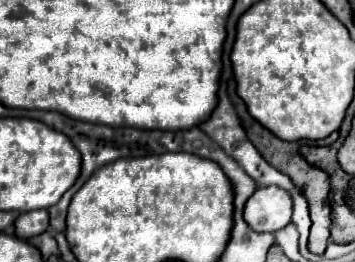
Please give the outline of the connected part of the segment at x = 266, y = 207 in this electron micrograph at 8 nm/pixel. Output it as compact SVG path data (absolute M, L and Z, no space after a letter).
M278 186L258 188L244 208L244 220L256 232L278 232L292 218L292 196Z

